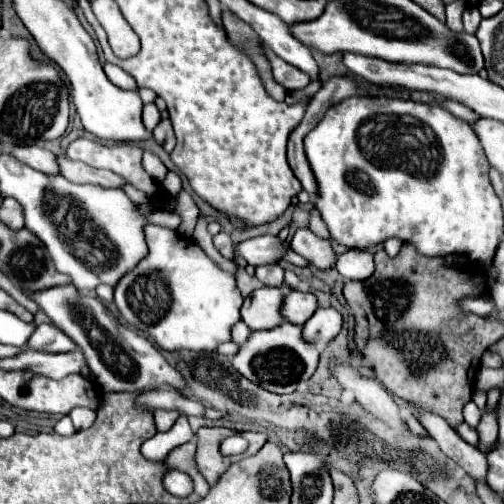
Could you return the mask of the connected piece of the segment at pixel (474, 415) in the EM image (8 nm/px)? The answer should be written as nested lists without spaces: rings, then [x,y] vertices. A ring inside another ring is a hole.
[[[469,401],[463,407],[463,417],[465,417],[465,423],[469,423],[471,427],[477,427],[479,425],[479,419],[481,419],[481,411],[477,409],[477,405],[473,401]]]

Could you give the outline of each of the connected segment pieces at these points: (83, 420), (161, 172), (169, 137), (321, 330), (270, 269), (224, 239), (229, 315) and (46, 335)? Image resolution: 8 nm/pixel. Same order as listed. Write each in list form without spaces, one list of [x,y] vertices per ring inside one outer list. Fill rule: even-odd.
[[[77,407],[77,409],[73,409],[73,413],[69,413],[69,417],[71,417],[75,429],[85,429],[85,427],[93,425],[95,411],[85,409],[85,407]]]
[[[149,151],[143,153],[143,169],[145,169],[145,171],[149,173],[149,177],[155,179],[155,181],[163,181],[165,175],[167,175],[165,165],[159,161],[157,155],[153,155],[153,153],[149,153]]]
[[[161,119],[157,123],[157,127],[153,129],[153,137],[155,137],[155,141],[159,145],[163,145],[163,149],[167,153],[173,151],[173,147],[175,147],[175,135],[173,135],[173,127],[171,127],[171,121],[169,119]]]
[[[317,309],[303,325],[303,341],[311,345],[329,343],[341,331],[341,323],[343,319],[335,309]]]
[[[277,263],[261,265],[255,269],[255,277],[267,287],[283,287],[283,275],[285,271]]]
[[[217,233],[213,237],[213,243],[217,247],[217,251],[225,257],[225,259],[233,259],[233,241],[227,233]]]
[[[147,225],[145,239],[149,245],[149,255],[115,287],[115,305],[121,313],[121,319],[139,331],[145,331],[145,335],[149,335],[165,351],[213,351],[217,345],[231,341],[231,327],[241,319],[239,309],[243,305],[243,297],[235,285],[235,277],[221,271],[199,249],[199,245],[193,243],[193,239],[183,237],[173,229]]]
[[[39,325],[25,343],[25,347],[39,349],[43,353],[65,353],[75,349],[73,341],[65,337],[65,333],[55,325]]]

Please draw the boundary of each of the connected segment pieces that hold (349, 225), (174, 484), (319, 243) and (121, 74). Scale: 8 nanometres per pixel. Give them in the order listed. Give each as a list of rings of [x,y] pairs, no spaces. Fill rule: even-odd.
[[[349,97],[337,105],[331,105],[323,119],[307,133],[305,137],[305,155],[311,165],[311,171],[317,181],[317,197],[313,197],[313,205],[319,209],[321,219],[325,221],[331,237],[349,247],[349,249],[369,249],[375,245],[385,243],[387,239],[395,237],[403,243],[415,245],[415,249],[425,257],[445,257],[445,255],[465,255],[475,267],[487,271],[491,267],[491,259],[497,247],[497,241],[501,237],[503,229],[503,209],[501,201],[495,195],[489,177],[487,177],[487,157],[481,149],[481,143],[475,135],[475,131],[461,119],[453,117],[447,109],[441,109],[437,105],[425,105],[417,101],[403,101],[403,99],[391,99],[391,97]]]
[[[168,469],[165,474],[165,489],[175,497],[187,497],[193,491],[191,479],[177,469]]]
[[[297,229],[291,241],[291,249],[305,257],[309,265],[313,265],[319,271],[329,271],[337,263],[337,255],[331,249],[329,241],[319,239],[311,229]]]
[[[105,63],[103,69],[105,69],[105,75],[111,79],[113,85],[117,85],[117,87],[121,87],[121,89],[137,89],[135,79],[133,79],[129,73],[125,73],[123,69],[119,69],[117,65]]]

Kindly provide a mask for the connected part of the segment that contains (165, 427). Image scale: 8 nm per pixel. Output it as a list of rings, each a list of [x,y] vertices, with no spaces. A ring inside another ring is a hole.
[[[155,413],[155,427],[157,431],[169,431],[175,423],[175,419],[179,417],[179,413]]]

